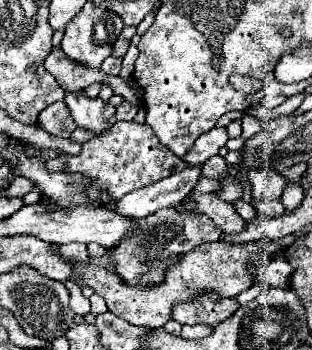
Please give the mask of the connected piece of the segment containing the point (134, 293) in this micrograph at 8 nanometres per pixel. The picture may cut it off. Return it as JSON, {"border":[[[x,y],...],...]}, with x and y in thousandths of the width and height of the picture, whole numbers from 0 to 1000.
{"border":[[[833,689],[833,694],[795,694],[795,700],[750,700],[750,694],[667,694],[667,700],[635,700],[596,729],[577,729],[558,751],[538,757],[526,780],[526,803],[494,814],[494,820],[436,820],[436,814],[404,814],[372,780],[340,774],[333,763],[314,763],[301,751],[256,763],[237,757],[237,780],[224,797],[237,797],[250,814],[288,814],[314,843],[340,854],[346,889],[359,889],[372,906],[404,911],[417,929],[449,929],[449,934],[526,934],[532,917],[551,911],[551,877],[564,866],[603,866],[622,860],[628,849],[654,837],[686,837],[705,854],[718,849],[756,849],[782,826],[808,814],[808,791],[795,780],[795,746],[846,740],[865,734],[872,723],[891,723],[910,711],[904,694],[891,689]]]}

